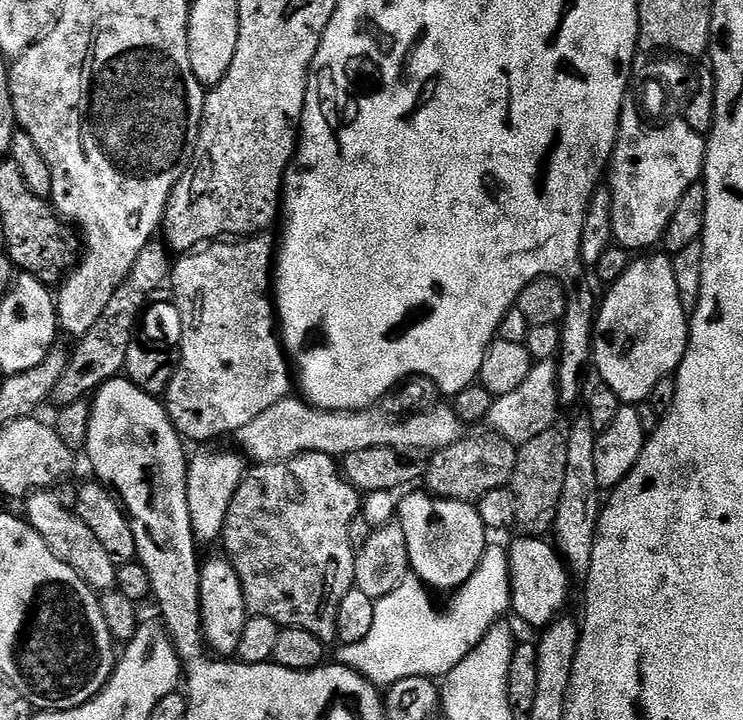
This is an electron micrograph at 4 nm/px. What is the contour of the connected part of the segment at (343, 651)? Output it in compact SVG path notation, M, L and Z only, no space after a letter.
M489 543L474 574L451 593L448 608L436 608L431 595L428 585L423 584L419 576L409 574L390 594L376 601L370 634L366 634L362 642L337 647L335 659L361 672L377 686L391 686L402 678L447 676L474 646L478 646L490 626L509 615L511 570L505 545Z

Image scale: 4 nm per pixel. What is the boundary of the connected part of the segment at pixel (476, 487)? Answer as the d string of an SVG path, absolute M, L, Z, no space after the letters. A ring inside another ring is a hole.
M491 430L480 432L477 436L467 436L427 457L429 460L424 472L422 468L423 487L433 496L478 502L490 494L490 490L505 487L511 481L512 472L516 468L517 445Z

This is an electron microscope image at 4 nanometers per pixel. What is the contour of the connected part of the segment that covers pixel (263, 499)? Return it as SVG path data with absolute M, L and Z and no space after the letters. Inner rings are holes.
M303 452L277 464L258 464L247 469L244 481L238 486L238 490L230 502L230 510L226 514L222 545L224 544L223 555L234 566L238 578L242 582L244 601L253 617L261 616L264 620L273 620L276 626L280 628L310 630L310 634L314 634L314 638L325 642L336 640L338 602L342 602L342 598L351 590L355 582L356 552L350 544L349 529L354 525L357 517L361 515L361 503L361 493L357 492L356 487L345 478L341 465L335 456L327 456L321 452Z

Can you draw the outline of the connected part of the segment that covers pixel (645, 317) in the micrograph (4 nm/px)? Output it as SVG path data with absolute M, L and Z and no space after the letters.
M644 254L633 259L626 274L622 274L622 278L605 291L608 293L599 301L594 331L590 336L592 360L594 368L600 371L597 372L599 379L608 383L617 398L628 406L643 405L654 386L658 386L662 378L675 373L688 349L690 316L687 311L684 313L684 300L680 297L680 284L676 281L676 268L672 265L673 257L668 254L652 255L656 254Z

